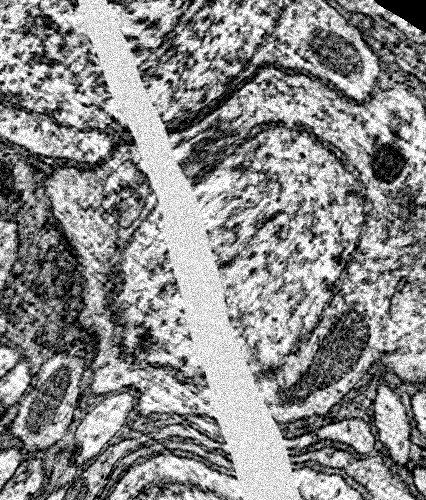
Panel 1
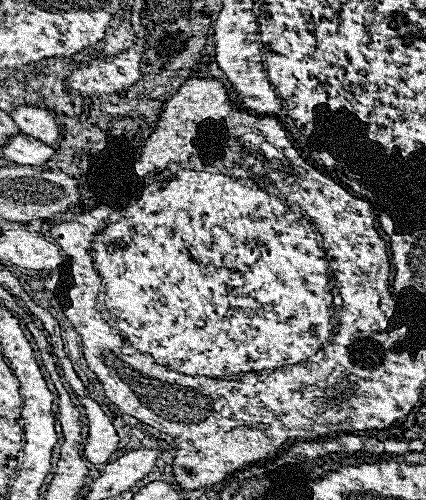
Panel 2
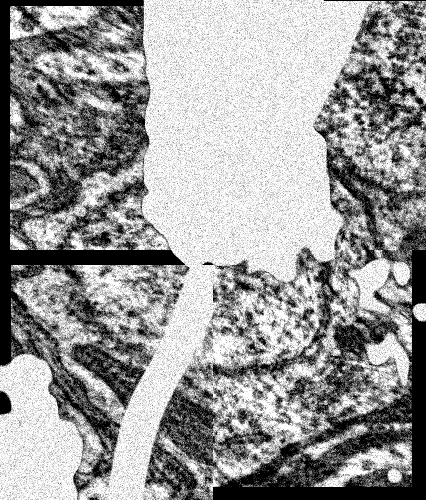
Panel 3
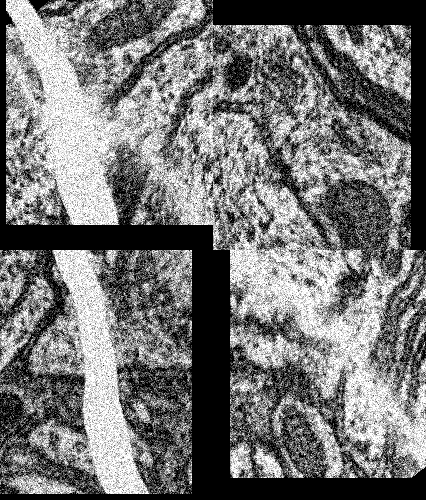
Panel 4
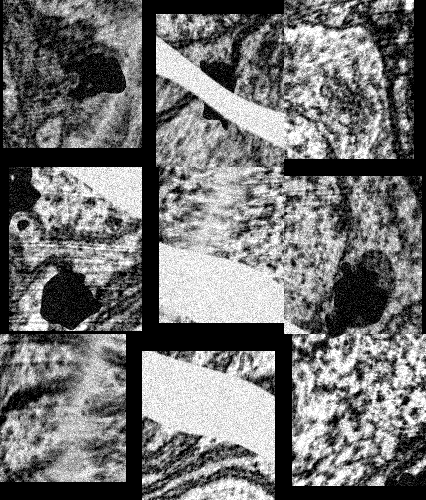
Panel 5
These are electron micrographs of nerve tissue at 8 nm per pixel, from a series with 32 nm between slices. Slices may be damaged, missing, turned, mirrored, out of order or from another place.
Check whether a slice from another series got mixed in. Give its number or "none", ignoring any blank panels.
none

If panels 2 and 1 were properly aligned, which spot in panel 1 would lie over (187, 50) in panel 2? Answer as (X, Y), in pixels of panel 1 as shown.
(12, 167)

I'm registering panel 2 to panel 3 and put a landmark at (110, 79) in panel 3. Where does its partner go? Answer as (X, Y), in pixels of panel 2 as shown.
(113, 81)

